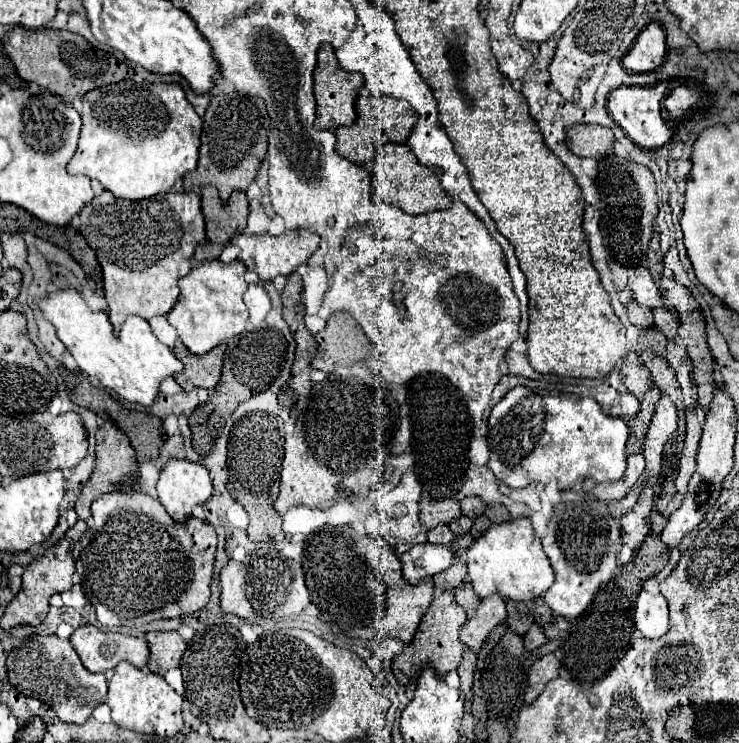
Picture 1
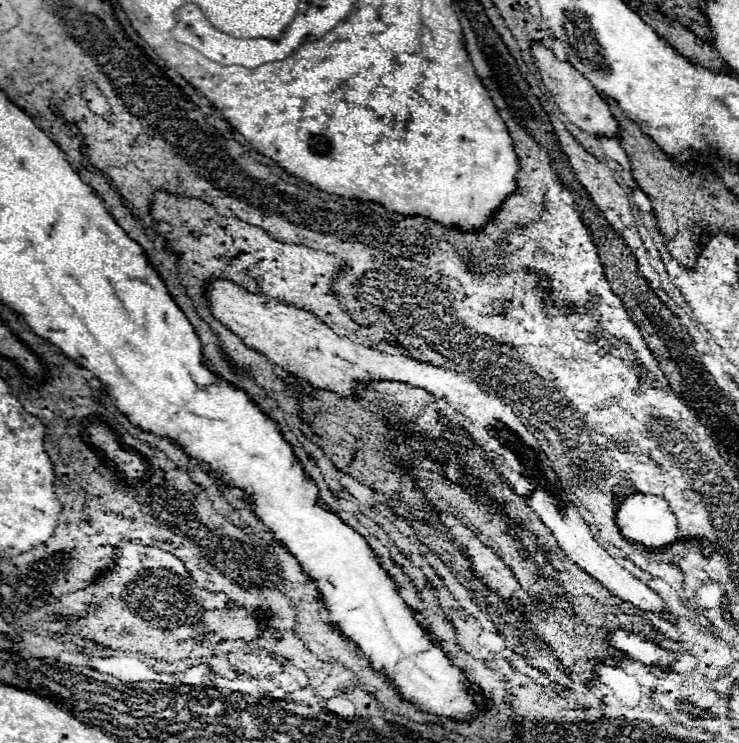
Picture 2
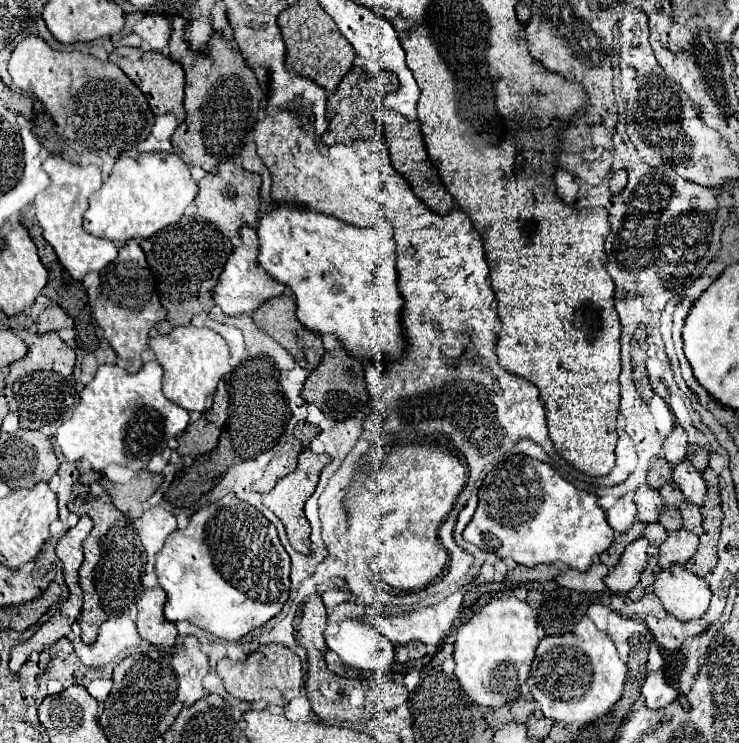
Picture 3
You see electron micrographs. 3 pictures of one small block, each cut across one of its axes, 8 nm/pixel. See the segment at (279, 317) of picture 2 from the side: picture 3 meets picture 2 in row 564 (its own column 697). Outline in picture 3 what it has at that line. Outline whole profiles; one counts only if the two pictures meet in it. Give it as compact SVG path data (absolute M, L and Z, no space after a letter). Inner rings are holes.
M680 564L656 576L654 594L660 598L664 610L682 622L702 618L710 604L708 584Z

